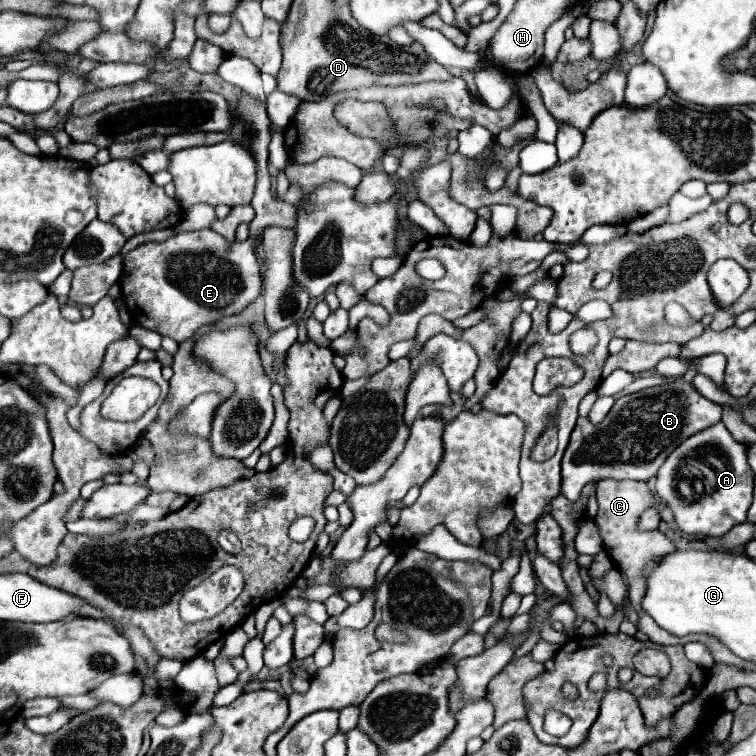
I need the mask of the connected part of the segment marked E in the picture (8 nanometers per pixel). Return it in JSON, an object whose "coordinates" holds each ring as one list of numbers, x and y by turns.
{"coordinates":[[242,94,236,104,230,138,250,148,258,160,258,184,252,200,252,206,258,208,258,220,252,220,250,238,246,242,228,242,214,230,178,232,164,242,136,246,124,256,124,272,120,276,122,298,132,314,132,320,140,326,182,342,188,340,200,326,216,322,222,316,238,314,260,296,262,274,254,252,258,234,268,224,286,224,286,228,294,228,298,216,296,208,290,208,270,196,270,176,266,170,270,144,268,126,270,120,266,108,248,94]]}

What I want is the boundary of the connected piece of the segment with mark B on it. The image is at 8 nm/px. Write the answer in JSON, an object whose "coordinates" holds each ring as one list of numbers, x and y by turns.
{"coordinates":[[684,378,622,396,614,402,602,424,594,426,588,418,578,418,561,462,560,494,576,502,582,488,592,480,648,480,656,476,658,468,680,442,718,422,722,422,722,406,706,400]]}

